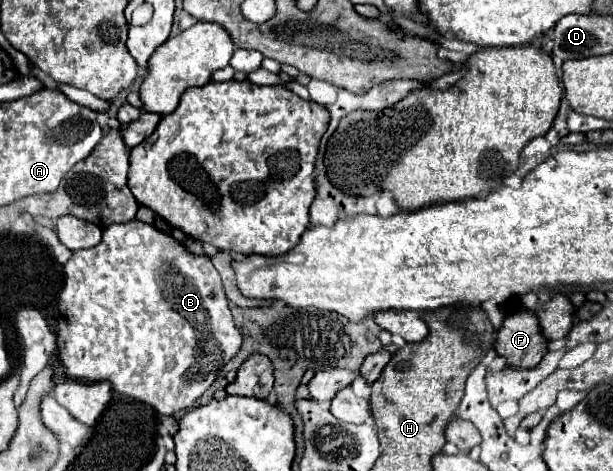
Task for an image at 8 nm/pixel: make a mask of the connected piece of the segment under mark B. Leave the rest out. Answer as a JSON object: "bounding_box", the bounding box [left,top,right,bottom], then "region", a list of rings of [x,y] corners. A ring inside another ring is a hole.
{"bounding_box":[57,218,241,414],"region":[[[137,218],[123,222],[123,224],[111,224],[103,228],[103,238],[97,246],[87,248],[87,250],[77,250],[65,264],[65,286],[63,292],[59,294],[57,320],[57,350],[58,359],[63,362],[65,372],[69,378],[85,380],[85,382],[99,382],[99,380],[109,380],[113,390],[125,396],[131,396],[135,400],[141,400],[149,406],[153,406],[159,414],[175,414],[179,410],[187,410],[195,404],[197,398],[215,382],[219,370],[239,352],[241,348],[241,334],[233,322],[229,302],[223,292],[223,282],[215,266],[211,264],[209,256],[199,256],[189,252],[181,242],[177,242],[171,234],[161,232],[159,228],[141,222]]]}

